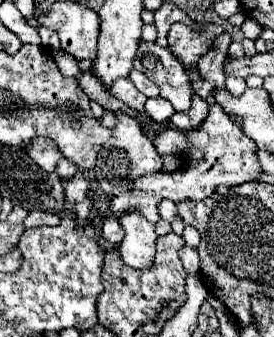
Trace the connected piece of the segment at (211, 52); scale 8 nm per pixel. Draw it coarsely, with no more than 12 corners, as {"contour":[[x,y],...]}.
{"contour":[[217,36],[198,61],[200,79],[192,83],[198,97],[224,89],[222,61],[232,38]]}

